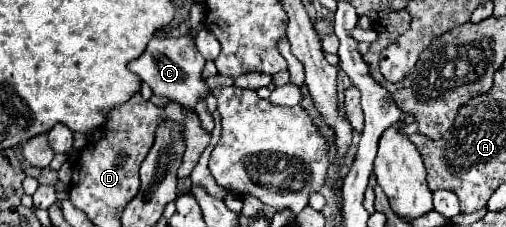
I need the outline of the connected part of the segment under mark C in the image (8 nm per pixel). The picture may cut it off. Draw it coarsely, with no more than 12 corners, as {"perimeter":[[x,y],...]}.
{"perimeter":[[155,35],[129,63],[153,95],[207,97],[193,39]]}

